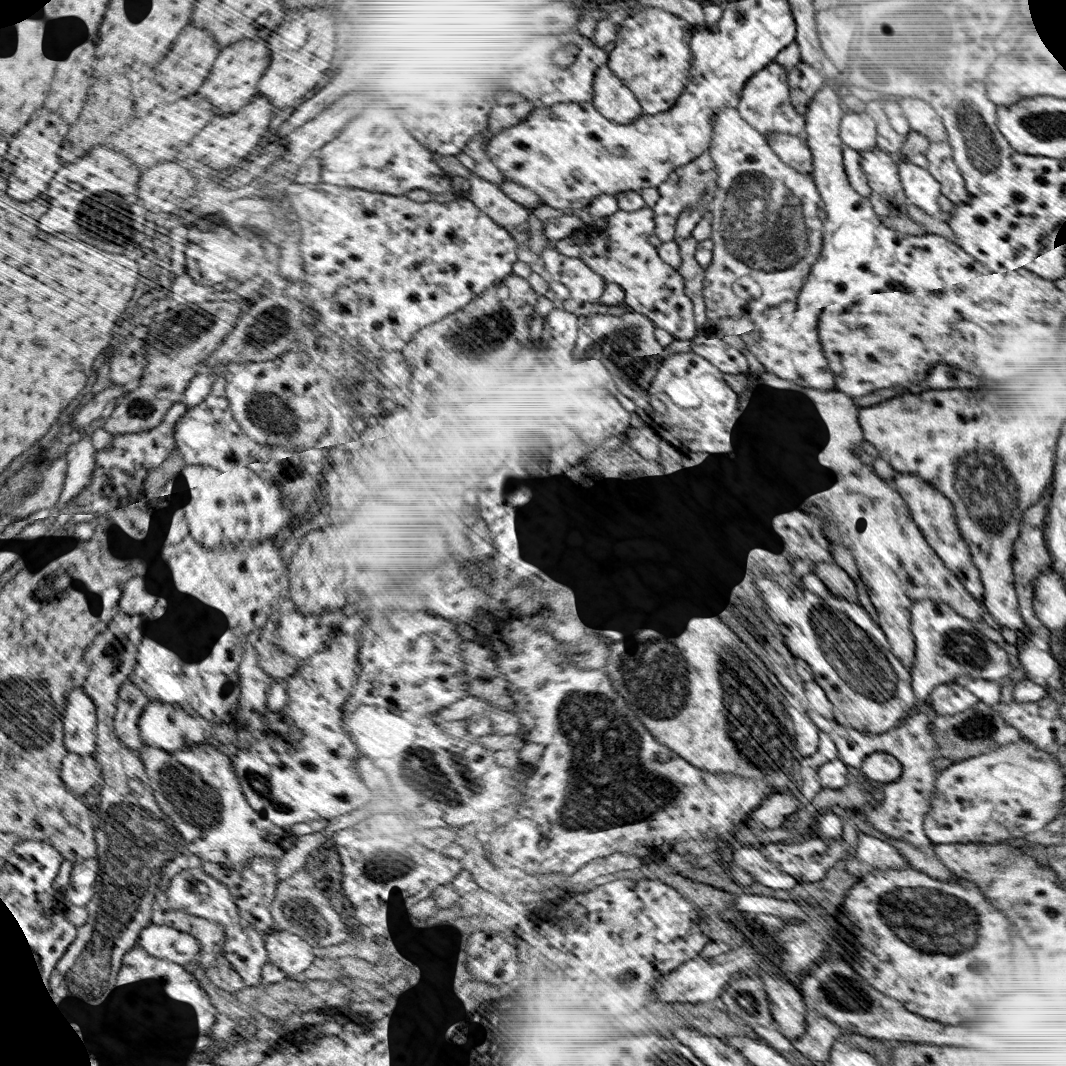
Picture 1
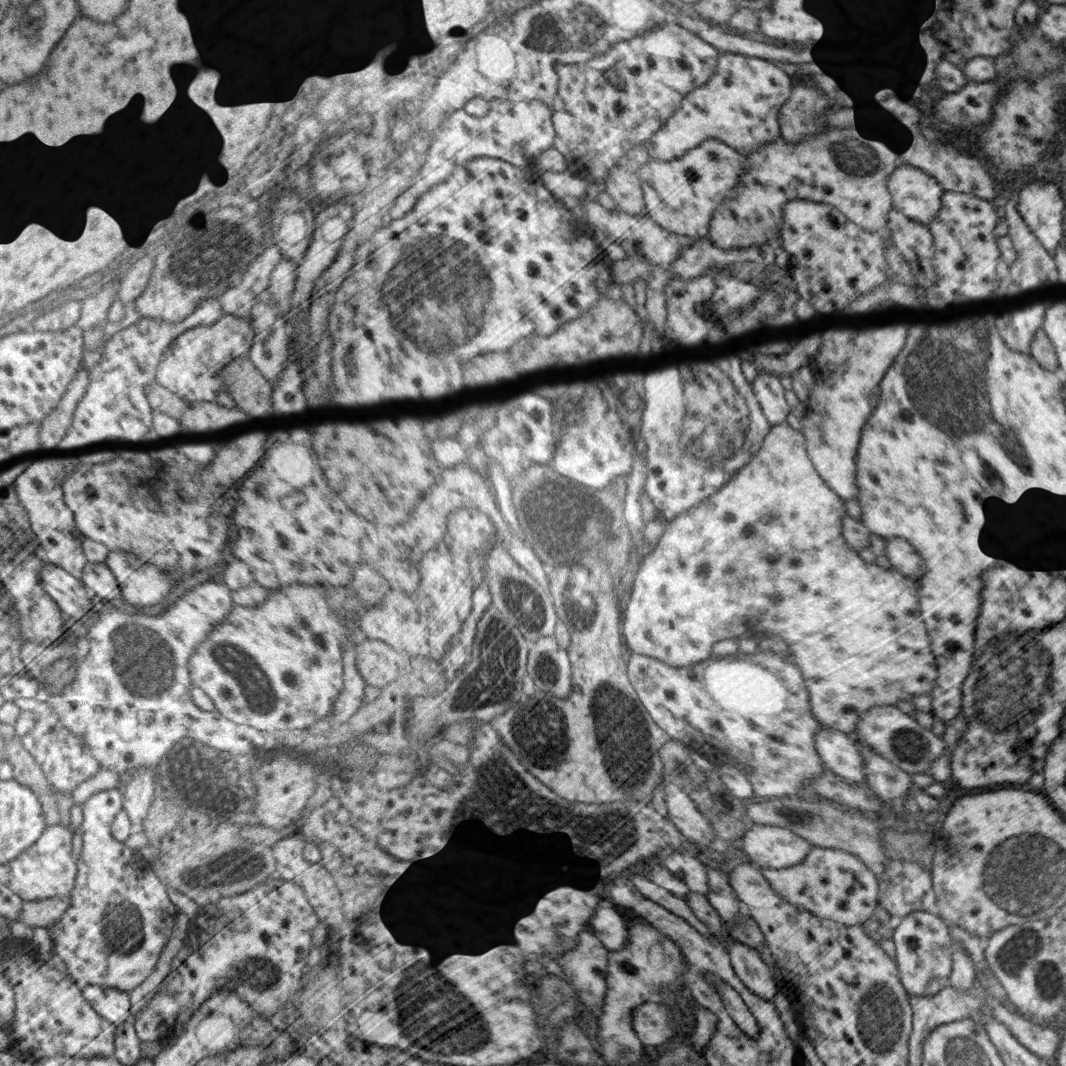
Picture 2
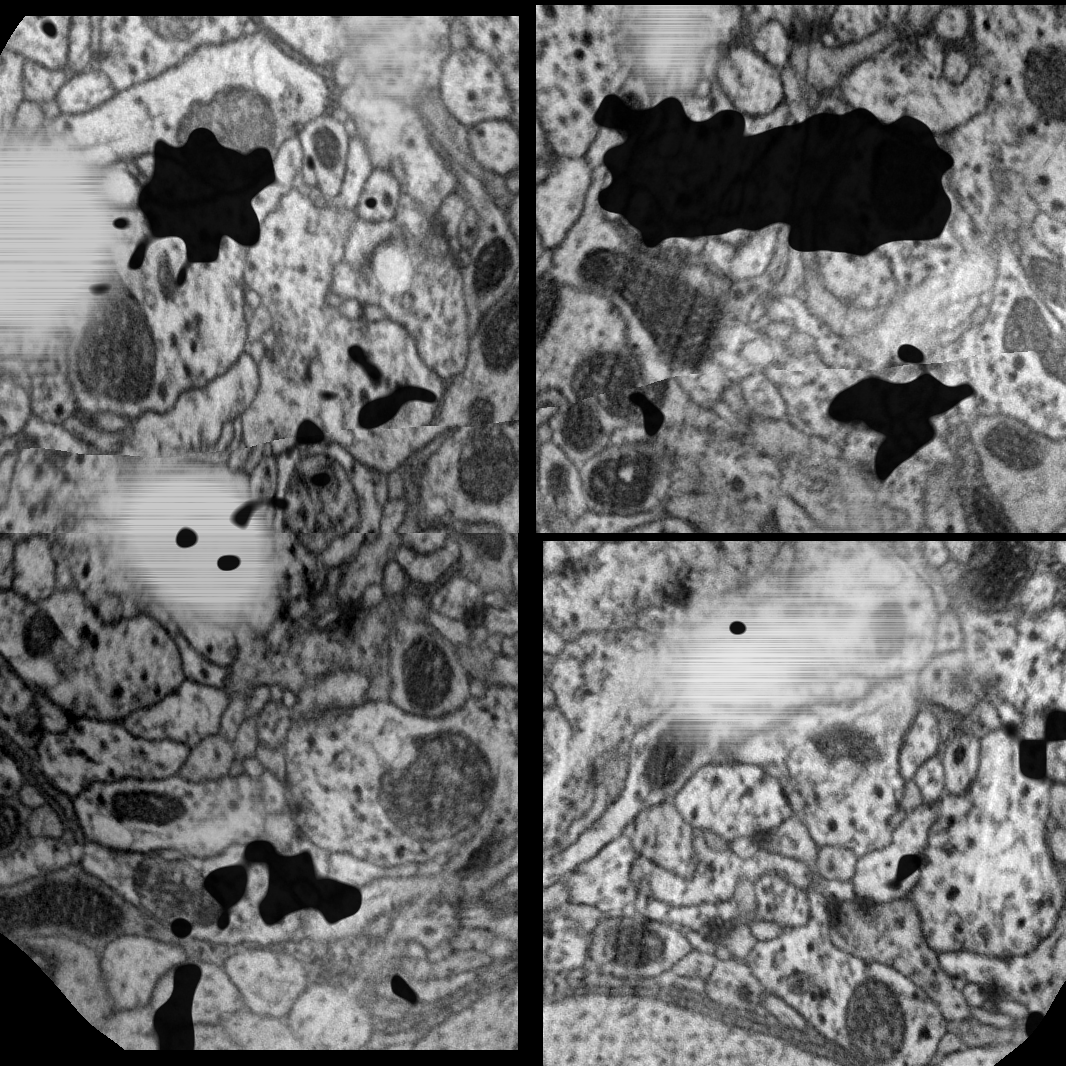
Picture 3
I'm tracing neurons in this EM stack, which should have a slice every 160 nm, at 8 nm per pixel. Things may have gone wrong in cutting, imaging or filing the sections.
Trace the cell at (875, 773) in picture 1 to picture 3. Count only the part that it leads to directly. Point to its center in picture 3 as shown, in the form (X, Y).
(495, 143)

